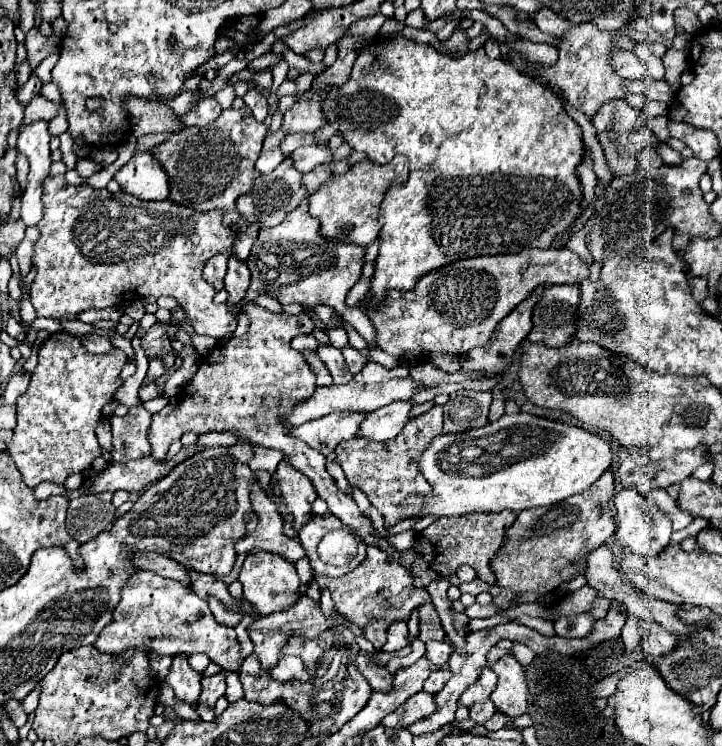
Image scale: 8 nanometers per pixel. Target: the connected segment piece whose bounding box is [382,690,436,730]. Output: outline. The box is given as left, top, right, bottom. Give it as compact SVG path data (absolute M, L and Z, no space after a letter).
M420 690L420 692L416 692L412 698L408 698L402 706L398 706L392 714L388 714L388 716L382 720L382 724L384 724L386 728L396 728L396 730L408 728L408 726L412 726L414 722L432 716L434 710L436 710L434 696L428 694L428 692L424 692L424 690Z

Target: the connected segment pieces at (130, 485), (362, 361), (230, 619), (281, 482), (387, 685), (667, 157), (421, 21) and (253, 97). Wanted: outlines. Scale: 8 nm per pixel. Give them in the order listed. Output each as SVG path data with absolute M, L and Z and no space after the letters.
M194 444L186 450L180 450L178 456L172 462L154 462L152 458L140 458L140 460L132 460L128 464L112 464L106 470L102 470L96 478L88 478L84 482L84 488L90 494L100 494L104 490L126 490L126 492L134 492L134 490L142 490L144 486L152 484L154 480L166 476L178 462L182 462L184 458L192 456L194 452L198 452L200 448Z
M345 346L341 349L341 351L344 358L346 358L348 370L350 370L352 374L360 372L360 370L362 370L365 364L368 362L368 359L365 355L351 346Z
M208 598L208 604L210 604L210 610L212 610L214 618L224 626L236 628L236 624L242 620L241 613L236 613L236 610L224 610L224 606L220 606L220 602L216 602L216 598Z
M282 460L276 470L276 486L280 488L282 506L292 514L292 528L300 532L310 522L312 502L318 498L312 480Z
M358 654L356 666L362 672L362 676L370 682L374 692L388 692L392 688L392 674L384 666L376 666L376 664L368 662L368 658L364 654Z
M662 144L662 146L658 148L658 154L660 154L660 158L662 158L666 164L678 164L678 162L682 160L682 154L676 152L676 150L672 150L672 148L666 146L666 144Z
M417 8L416 10L410 12L404 21L405 26L410 26L414 28L422 28L424 27L429 21L425 18L422 10Z
M248 90L248 92L244 94L244 102L246 102L246 106L252 110L252 114L254 114L254 118L256 118L258 122L262 122L262 120L266 118L266 114L268 114L268 104L266 104L266 98L264 98L258 90Z

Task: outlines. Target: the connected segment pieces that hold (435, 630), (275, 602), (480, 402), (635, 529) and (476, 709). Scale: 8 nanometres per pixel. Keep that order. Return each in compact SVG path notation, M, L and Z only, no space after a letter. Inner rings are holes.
M432 604L420 606L420 640L430 642L430 640L446 640L444 628L440 624L438 612Z
M252 550L240 570L238 580L242 582L244 588L244 600L252 602L256 606L258 614L272 614L272 612L282 612L288 610L296 600L298 600L298 574L292 562L282 558L280 554L272 554L266 550Z
M458 390L450 394L450 400L444 406L444 432L458 434L488 424L490 404L492 390Z
M624 488L614 496L614 508L616 508L616 520L618 520L618 530L616 530L616 546L622 550L628 550L638 556L652 556L664 552L664 548L670 544L670 534L672 534L672 522L658 512L658 508L642 498L634 488Z
M492 700L478 702L478 704L470 706L468 710L470 710L470 720L472 720L474 724L478 724L478 726L484 726L484 722L496 714L496 708L494 708Z

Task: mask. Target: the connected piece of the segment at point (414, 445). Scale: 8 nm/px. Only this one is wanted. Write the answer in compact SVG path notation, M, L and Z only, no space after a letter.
M434 406L432 410L420 414L420 418L412 418L404 426L404 430L388 442L372 442L370 438L352 438L336 446L334 450L336 462L342 466L346 480L352 484L352 488L358 488L368 496L368 500L382 512L388 528L396 526L402 520L400 504L408 494L432 494L428 480L420 474L418 462L420 454L428 450L436 434L442 434L442 406Z

